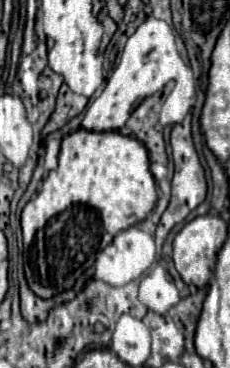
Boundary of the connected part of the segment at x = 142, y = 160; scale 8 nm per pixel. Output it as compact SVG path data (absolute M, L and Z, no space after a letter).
M79 129L67 135L61 143L59 165L43 179L41 191L31 199L21 213L23 229L23 265L25 277L35 295L53 299L55 295L73 289L83 269L93 267L95 257L103 251L117 233L143 221L157 203L157 185L149 171L147 149L133 137L123 137L119 131L93 133Z

